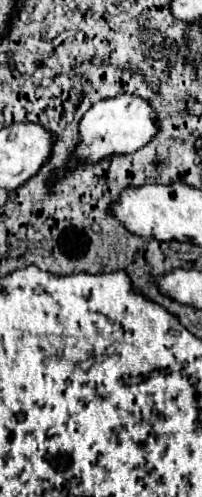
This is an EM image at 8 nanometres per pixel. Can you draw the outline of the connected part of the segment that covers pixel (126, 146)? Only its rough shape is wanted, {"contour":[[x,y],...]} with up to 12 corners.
{"contour":[[144,98],[100,100],[68,166],[132,154],[158,130]]}

